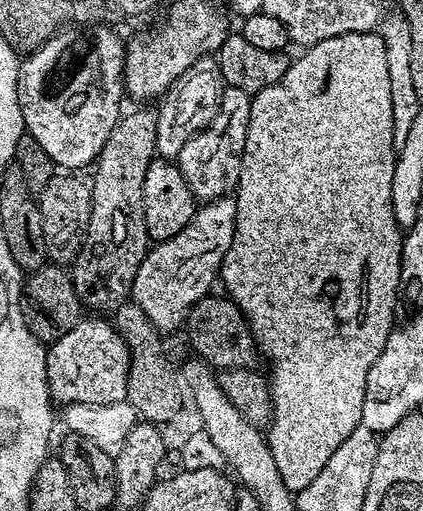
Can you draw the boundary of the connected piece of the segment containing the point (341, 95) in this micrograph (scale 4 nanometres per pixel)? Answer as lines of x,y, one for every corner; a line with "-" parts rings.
373,31
347,33
327,41
319,41
308,48
306,55
294,58
281,80
251,99
251,121
247,125
247,145
243,149
243,165
239,173
235,198
235,237
231,249
221,262
220,282
225,282
224,294
245,314
253,329
253,339
262,356
270,359
267,371
269,393
273,402
273,420
267,428
267,442
283,485
296,493
311,485
315,477
328,465
332,453
353,430
361,425
364,390
367,373
380,351
387,344
388,335
395,328
393,310
397,307
401,289
401,240
391,209
391,177
395,177
398,148
393,142
390,78
383,37

